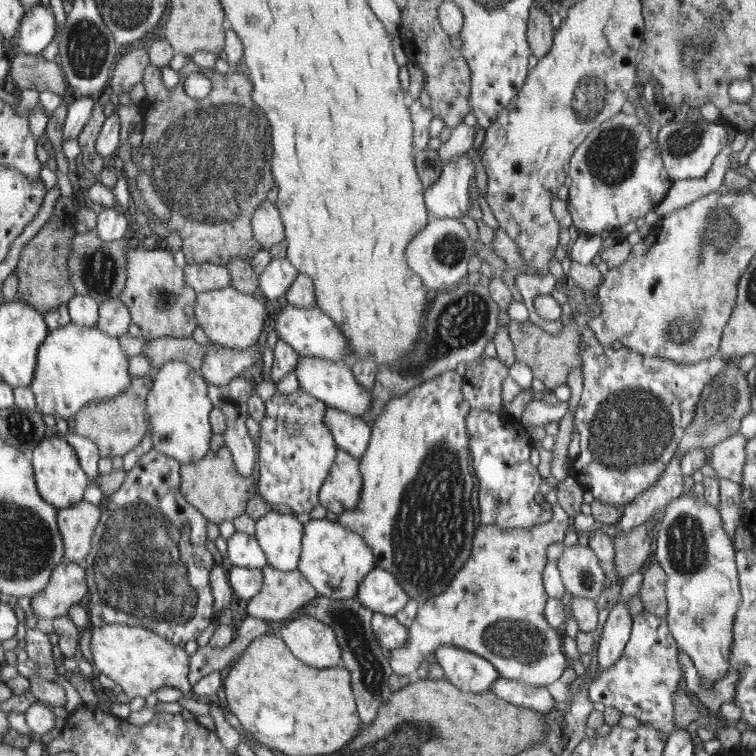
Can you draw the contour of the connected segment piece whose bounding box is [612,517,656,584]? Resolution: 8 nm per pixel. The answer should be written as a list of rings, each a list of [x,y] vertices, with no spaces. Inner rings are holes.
[[[651,517],[628,534],[613,538],[614,567],[620,584],[628,576],[644,569],[643,565],[650,554],[650,543],[652,542],[647,533],[648,529],[652,529],[655,524],[656,521],[653,522]]]

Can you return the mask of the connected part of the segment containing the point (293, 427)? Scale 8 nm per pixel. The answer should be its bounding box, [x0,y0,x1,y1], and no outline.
[257,388,338,514]

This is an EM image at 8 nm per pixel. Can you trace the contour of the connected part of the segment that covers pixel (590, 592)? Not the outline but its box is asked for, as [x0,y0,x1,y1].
[557,543,606,600]

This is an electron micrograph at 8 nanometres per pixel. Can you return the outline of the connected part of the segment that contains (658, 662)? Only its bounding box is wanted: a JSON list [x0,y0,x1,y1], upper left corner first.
[589,610,684,742]

